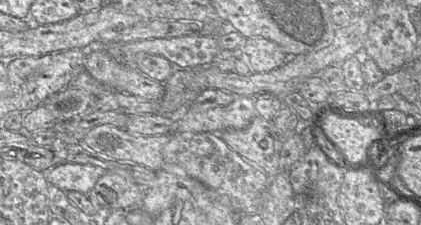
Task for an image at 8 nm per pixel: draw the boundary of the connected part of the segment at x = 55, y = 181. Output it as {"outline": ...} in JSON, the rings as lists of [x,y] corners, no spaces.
{"outline":[[[63,163],[50,169],[46,178],[49,184],[63,192],[77,191],[88,195],[106,172],[104,168],[94,165]]]}

